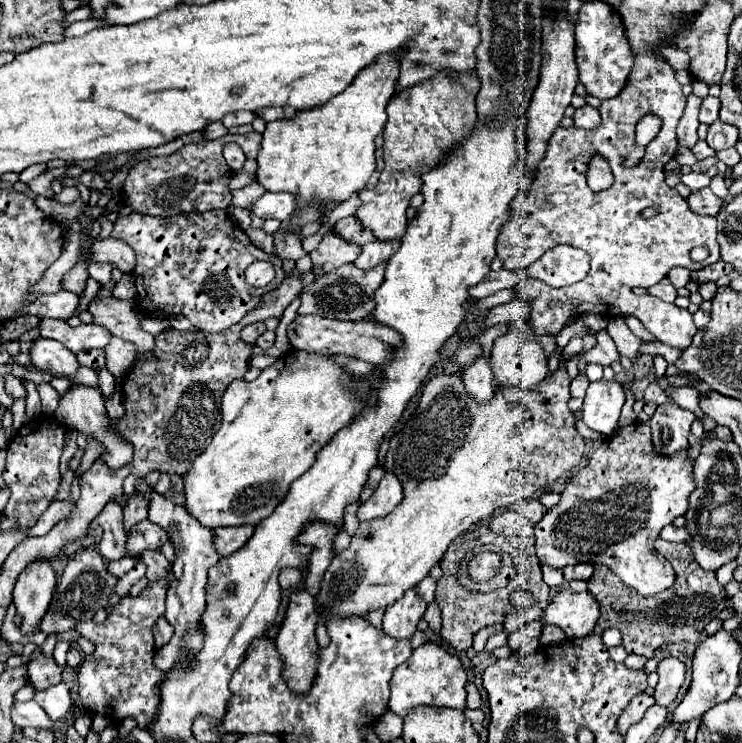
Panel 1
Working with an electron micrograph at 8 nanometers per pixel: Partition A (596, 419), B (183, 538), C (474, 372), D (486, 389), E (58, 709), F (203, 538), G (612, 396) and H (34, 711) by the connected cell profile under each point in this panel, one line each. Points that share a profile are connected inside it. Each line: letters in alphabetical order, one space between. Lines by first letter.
A G
B F
C D
E
H

